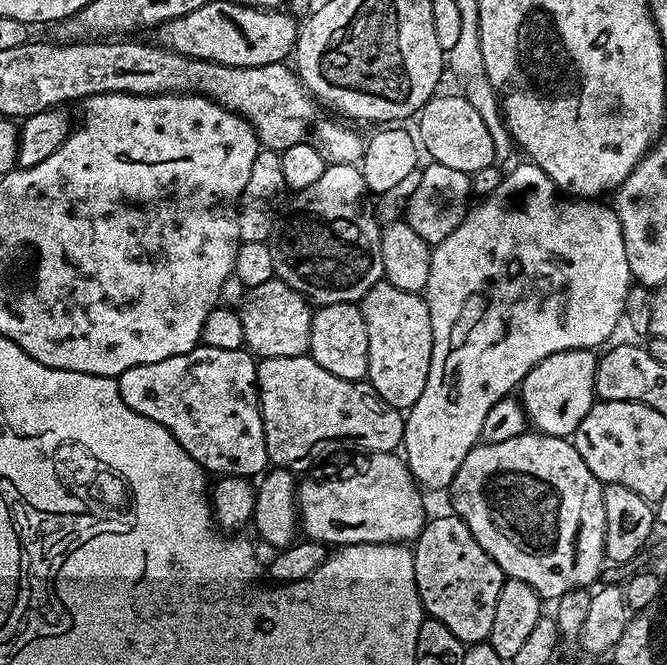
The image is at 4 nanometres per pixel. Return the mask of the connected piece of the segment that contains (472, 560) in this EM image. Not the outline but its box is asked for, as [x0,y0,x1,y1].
[412,514,506,645]

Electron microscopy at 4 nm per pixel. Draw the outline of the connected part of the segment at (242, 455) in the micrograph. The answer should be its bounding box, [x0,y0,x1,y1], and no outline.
[118,346,270,478]

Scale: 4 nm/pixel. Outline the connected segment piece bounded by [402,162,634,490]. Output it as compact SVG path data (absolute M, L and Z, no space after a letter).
M523 163L518 165L509 176L507 173L491 196L481 199L480 205L477 208L475 205L464 217L464 221L441 244L432 248L430 278L426 289L432 327L430 374L426 378L426 387L422 389L418 402L414 402L414 406L407 409L402 445L402 455L407 466L416 483L424 490L447 489L451 485L454 474L458 472L458 466L462 464L462 458L466 458L466 454L470 454L470 450L476 447L480 440L482 422L486 422L486 414L490 414L492 407L511 393L508 392L511 388L512 391L519 389L526 374L530 374L530 370L534 370L534 366L538 366L542 358L550 358L550 354L565 352L567 348L596 350L599 349L599 344L607 345L613 339L612 331L618 326L621 327L628 303L628 291L634 285L630 262L626 258L626 242L615 207L608 205L607 208L604 202L596 200L565 198L558 191L556 183L537 164Z

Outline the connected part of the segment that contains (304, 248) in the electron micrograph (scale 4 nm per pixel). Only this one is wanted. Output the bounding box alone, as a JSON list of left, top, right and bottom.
[278,164,384,304]

